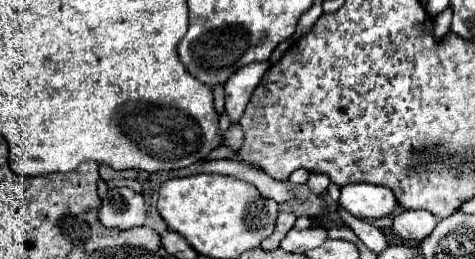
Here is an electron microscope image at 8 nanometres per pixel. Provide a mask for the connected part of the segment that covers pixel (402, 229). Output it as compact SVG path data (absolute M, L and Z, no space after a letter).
M402 211L400 215L394 217L392 229L402 237L402 239L412 239L412 241L422 241L432 233L436 227L438 217L434 217L428 211Z

